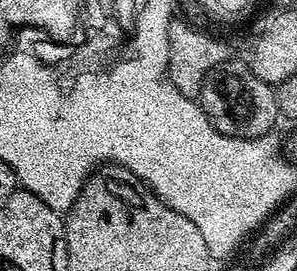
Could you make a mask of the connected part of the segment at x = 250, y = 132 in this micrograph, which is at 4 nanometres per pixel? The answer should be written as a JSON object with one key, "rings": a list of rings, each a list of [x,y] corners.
{"rings":[[[225,62],[208,73],[200,96],[202,111],[215,129],[228,137],[258,139],[261,135],[271,134],[275,130],[274,122],[280,119],[275,88],[260,81],[260,77],[250,72],[249,66],[236,66],[233,62]]]}

